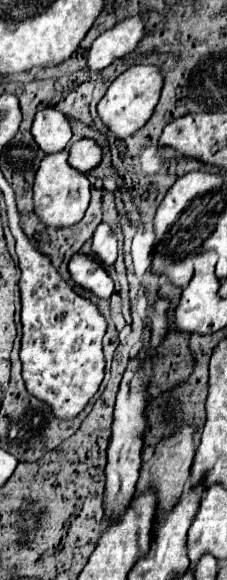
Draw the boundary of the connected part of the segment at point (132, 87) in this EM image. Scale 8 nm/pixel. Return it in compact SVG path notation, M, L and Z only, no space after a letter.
M144 64L130 66L108 86L106 94L98 102L98 114L104 126L120 140L138 132L150 120L154 106L158 104L160 98L160 88L162 88L162 76L156 66L144 66Z

